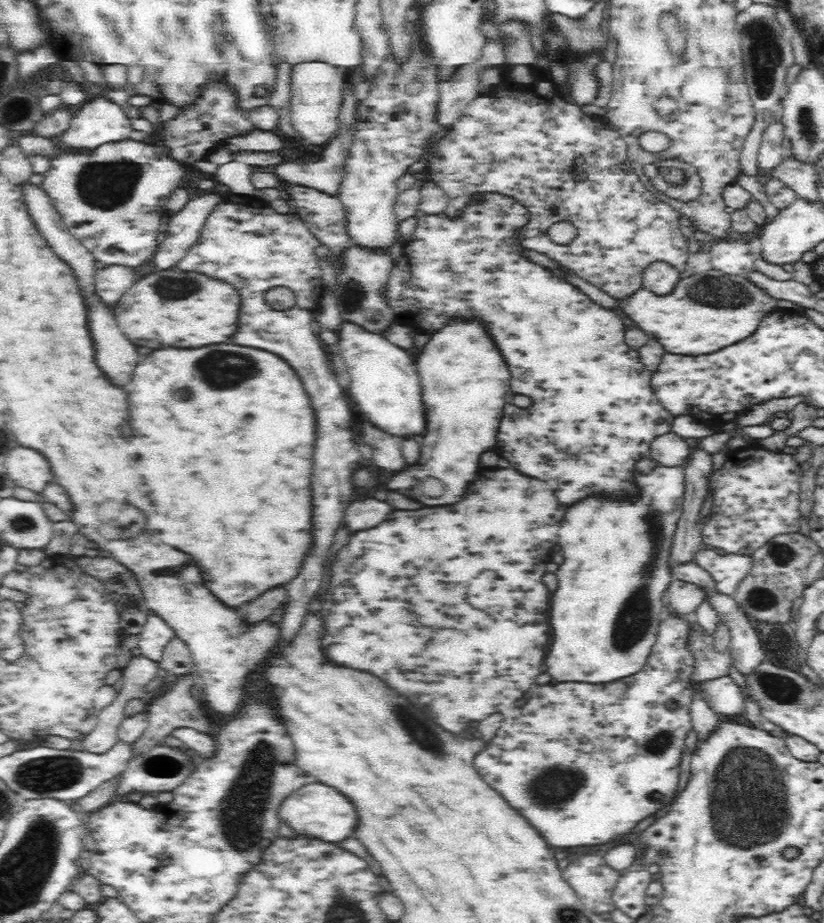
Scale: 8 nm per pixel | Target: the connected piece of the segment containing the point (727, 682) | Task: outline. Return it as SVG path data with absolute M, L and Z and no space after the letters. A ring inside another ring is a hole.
M730 675L714 678L702 684L709 707L720 719L736 718L745 712L745 699L741 687Z

